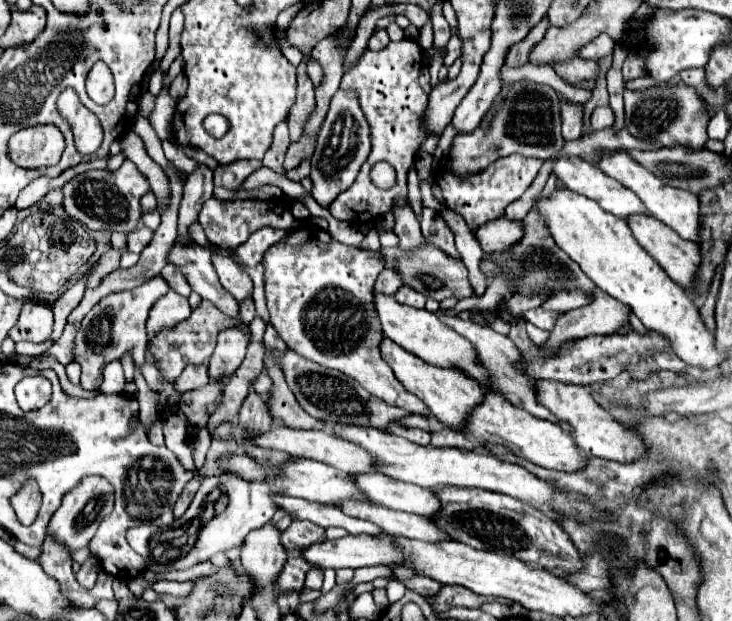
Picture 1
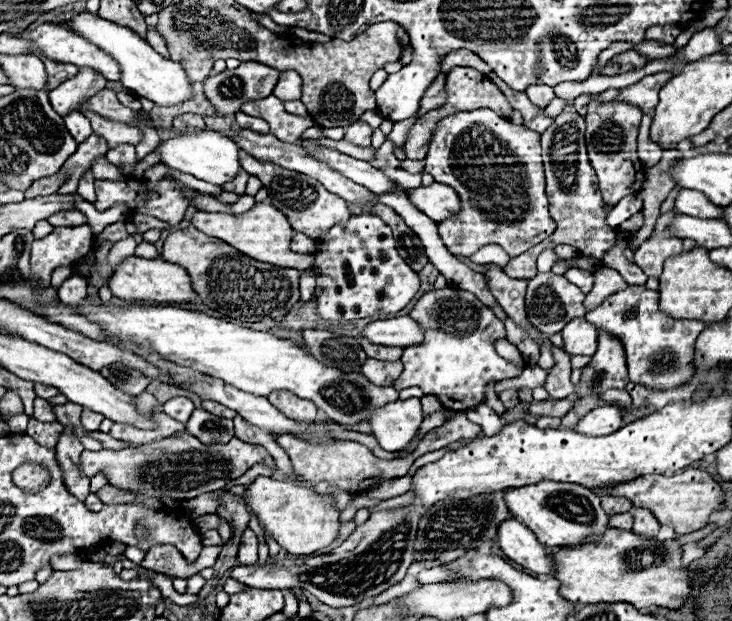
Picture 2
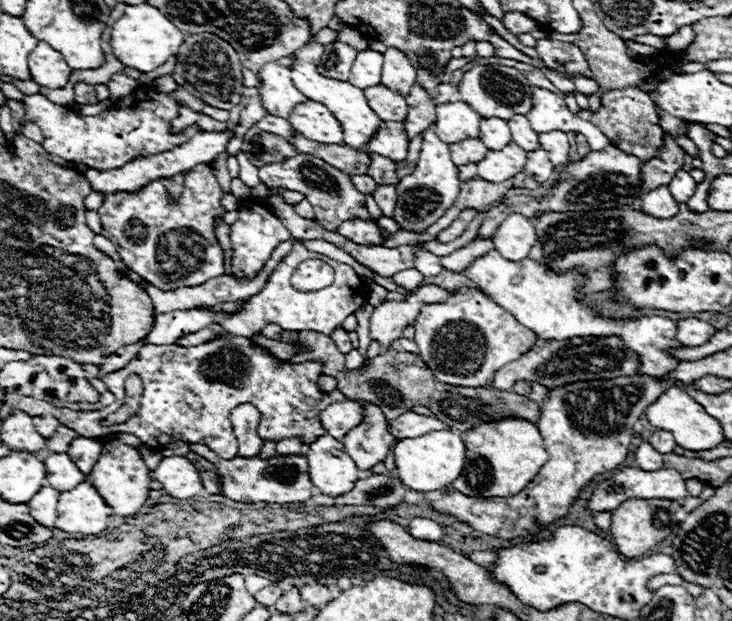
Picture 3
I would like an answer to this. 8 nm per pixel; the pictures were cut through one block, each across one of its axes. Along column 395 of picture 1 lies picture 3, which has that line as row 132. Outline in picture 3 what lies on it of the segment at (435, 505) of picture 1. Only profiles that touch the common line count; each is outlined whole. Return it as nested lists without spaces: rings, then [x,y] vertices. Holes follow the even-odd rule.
[[[482,118],[478,138],[488,146],[488,150],[502,150],[510,142],[510,130],[502,118]]]

